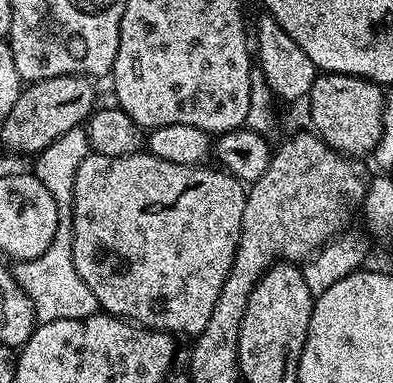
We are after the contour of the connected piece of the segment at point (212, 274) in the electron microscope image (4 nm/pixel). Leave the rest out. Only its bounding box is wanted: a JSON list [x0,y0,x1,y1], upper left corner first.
[71,153,247,337]

